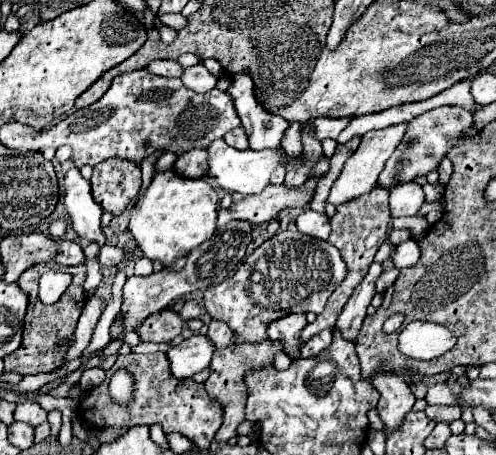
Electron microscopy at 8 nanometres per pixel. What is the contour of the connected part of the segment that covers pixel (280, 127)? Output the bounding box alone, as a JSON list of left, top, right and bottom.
[229,74,289,150]

